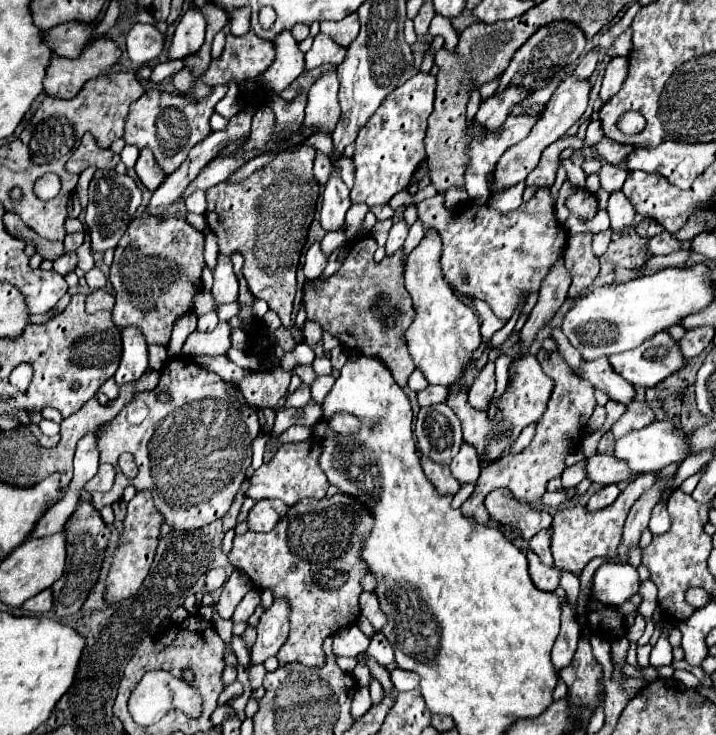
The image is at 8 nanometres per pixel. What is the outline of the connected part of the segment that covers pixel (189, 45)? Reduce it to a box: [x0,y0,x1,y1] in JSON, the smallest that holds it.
[168,7,206,59]

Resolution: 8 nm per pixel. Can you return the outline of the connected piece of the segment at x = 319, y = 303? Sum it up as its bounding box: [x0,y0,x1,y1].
[306,235,416,387]

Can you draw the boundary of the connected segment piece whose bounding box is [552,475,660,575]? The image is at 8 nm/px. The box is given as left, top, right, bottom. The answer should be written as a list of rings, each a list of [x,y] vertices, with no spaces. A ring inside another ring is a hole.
[[[638,475],[632,483],[628,483],[628,487],[622,491],[622,495],[616,499],[616,503],[612,503],[610,507],[600,509],[596,513],[586,511],[586,507],[578,505],[578,503],[560,509],[554,515],[554,521],[552,521],[552,529],[554,529],[554,535],[552,535],[554,567],[580,575],[584,565],[594,557],[615,558],[618,543],[620,543],[620,537],[622,537],[624,519],[626,519],[632,503],[636,503],[636,499],[644,491],[648,491],[648,487],[654,487],[656,483],[660,483],[658,475]]]

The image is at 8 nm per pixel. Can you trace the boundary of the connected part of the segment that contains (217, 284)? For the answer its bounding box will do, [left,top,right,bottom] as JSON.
[211,255,238,305]

